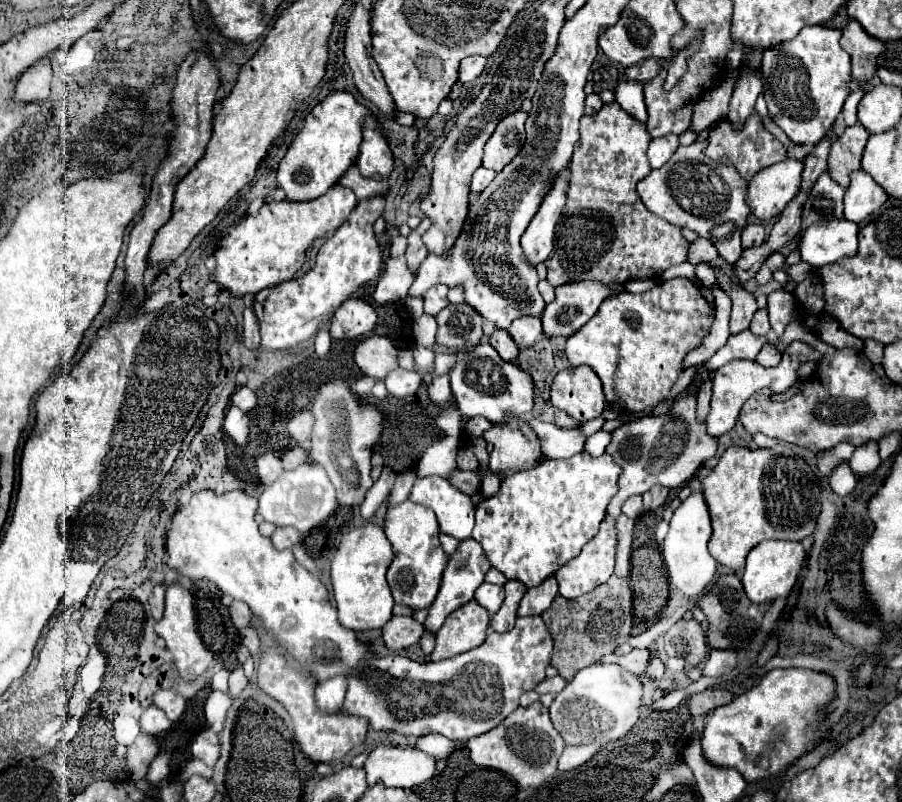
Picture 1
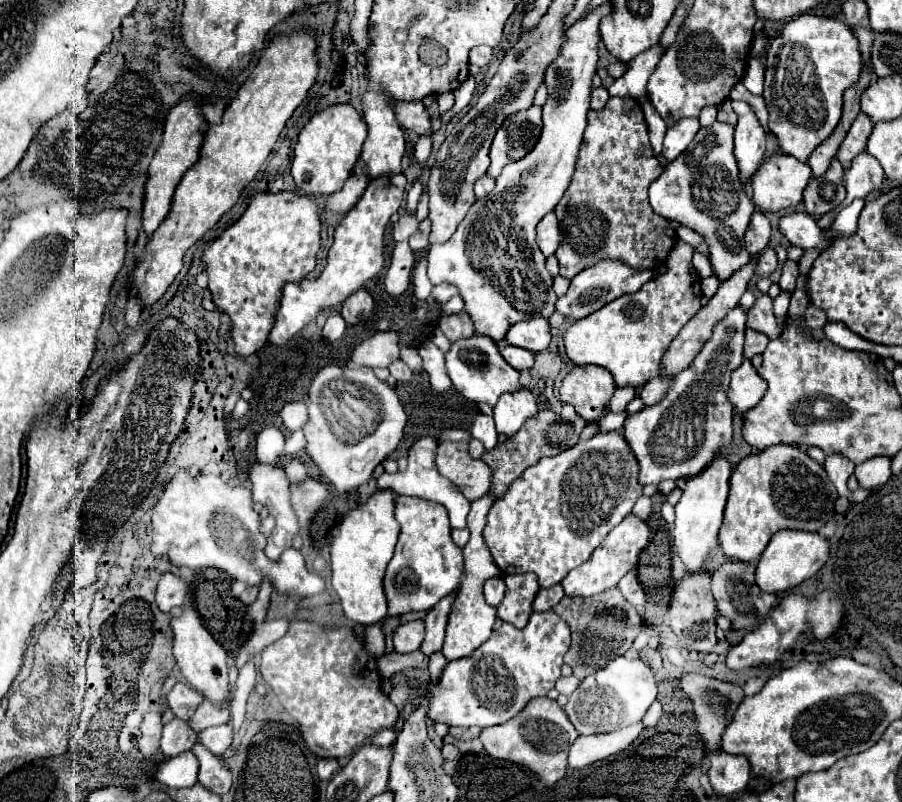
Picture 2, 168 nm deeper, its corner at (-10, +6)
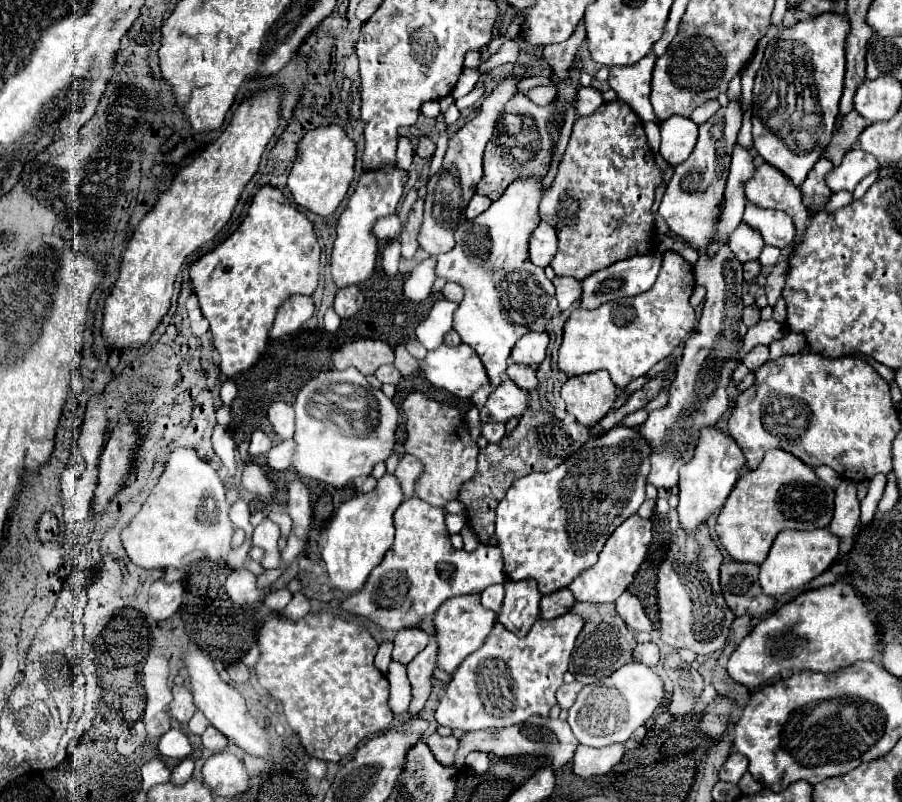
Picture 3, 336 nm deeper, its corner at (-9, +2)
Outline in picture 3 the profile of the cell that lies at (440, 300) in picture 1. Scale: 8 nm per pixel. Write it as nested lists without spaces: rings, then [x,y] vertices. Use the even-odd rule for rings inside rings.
[[[449,282],[449,284],[445,284],[445,288],[443,288],[443,296],[445,296],[447,300],[459,304],[459,302],[463,300],[463,286],[459,286],[459,284],[455,284],[455,282]]]

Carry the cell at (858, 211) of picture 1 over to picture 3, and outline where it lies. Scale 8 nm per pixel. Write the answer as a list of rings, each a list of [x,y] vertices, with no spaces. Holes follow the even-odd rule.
[[[851,148],[847,150],[847,154],[843,156],[841,164],[837,168],[833,168],[825,182],[827,186],[837,192],[837,190],[849,190],[853,192],[853,188],[873,170],[877,170],[879,164],[875,160],[875,156],[867,154],[865,150],[861,148]]]

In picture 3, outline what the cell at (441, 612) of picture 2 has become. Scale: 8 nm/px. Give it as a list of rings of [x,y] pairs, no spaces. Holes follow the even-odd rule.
[[[431,636],[431,642],[427,644],[427,648],[423,652],[419,652],[409,664],[407,664],[407,676],[411,682],[411,706],[409,706],[409,714],[417,716],[419,710],[425,706],[431,688],[433,688],[433,670],[437,664],[437,642],[435,636]]]

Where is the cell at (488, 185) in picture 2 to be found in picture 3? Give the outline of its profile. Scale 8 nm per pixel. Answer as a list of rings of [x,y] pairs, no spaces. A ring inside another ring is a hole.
[[[475,194],[475,196],[471,198],[471,202],[469,202],[467,210],[465,210],[465,216],[467,216],[467,220],[471,220],[471,218],[477,218],[477,216],[479,216],[481,212],[485,212],[489,206],[491,206],[491,200],[489,200],[487,196],[479,196],[479,194]]]

